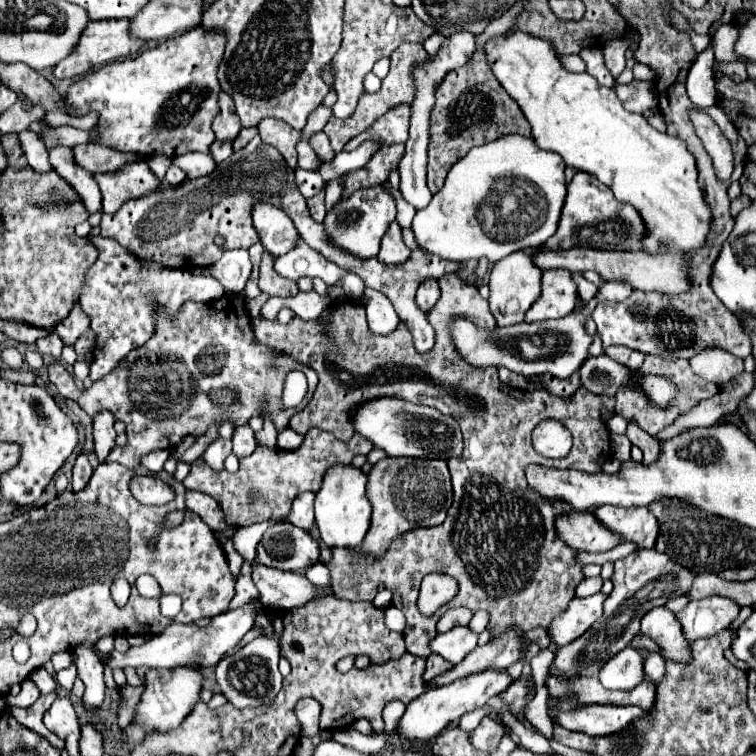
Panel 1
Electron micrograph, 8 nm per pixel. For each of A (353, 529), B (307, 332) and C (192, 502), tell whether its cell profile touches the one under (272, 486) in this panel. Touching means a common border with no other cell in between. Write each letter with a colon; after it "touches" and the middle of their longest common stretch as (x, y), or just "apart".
A: touches (328, 469)
B: touches (329, 432)
C: touches (218, 505)

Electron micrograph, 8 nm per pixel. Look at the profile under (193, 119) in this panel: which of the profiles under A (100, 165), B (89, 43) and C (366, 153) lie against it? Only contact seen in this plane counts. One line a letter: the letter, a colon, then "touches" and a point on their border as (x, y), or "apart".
A: touches (119, 149)
B: touches (111, 61)
C: apart

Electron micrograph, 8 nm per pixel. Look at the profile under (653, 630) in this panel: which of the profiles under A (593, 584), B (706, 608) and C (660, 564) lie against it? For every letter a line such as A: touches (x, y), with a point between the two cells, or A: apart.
A: apart
B: touches (682, 629)
C: touches (647, 612)

